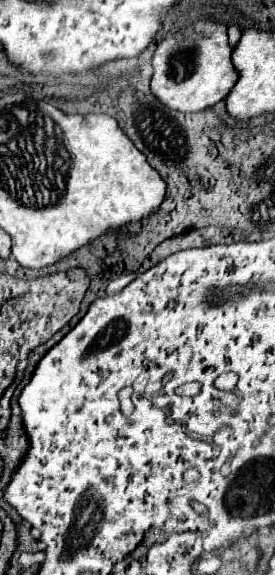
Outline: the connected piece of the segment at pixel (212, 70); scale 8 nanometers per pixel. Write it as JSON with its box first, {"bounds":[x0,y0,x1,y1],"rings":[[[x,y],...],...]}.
{"bounds":[152,20,238,112],"rings":[[[210,20],[194,22],[180,38],[170,36],[158,44],[152,58],[152,94],[176,112],[200,112],[212,108],[226,98],[238,78],[230,54],[232,50],[224,24],[214,24]]]}

